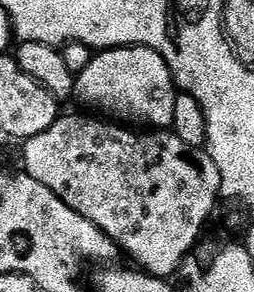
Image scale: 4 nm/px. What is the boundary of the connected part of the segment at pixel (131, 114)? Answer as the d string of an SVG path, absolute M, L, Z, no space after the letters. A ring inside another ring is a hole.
M145 45L105 49L101 57L104 58L100 61L99 56L93 55L84 70L75 74L75 96L80 97L82 104L92 108L89 110L99 111L109 118L119 119L136 127L147 127L152 131L163 130L166 122L170 123L174 119L171 106L176 102L178 92L166 59L162 59L158 51L147 49Z

